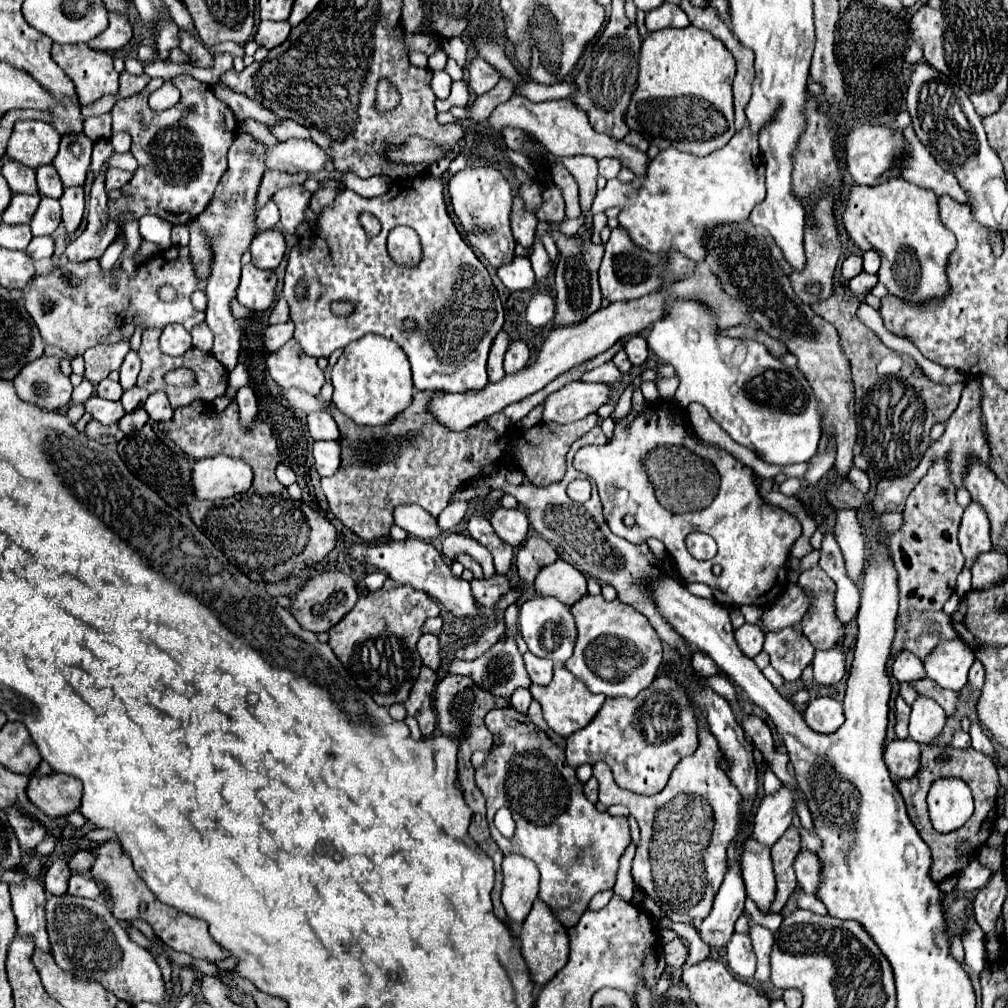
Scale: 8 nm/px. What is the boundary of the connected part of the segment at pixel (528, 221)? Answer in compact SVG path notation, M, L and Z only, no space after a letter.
M515 196L513 200L513 216L511 216L511 228L513 228L513 236L515 240L529 248L533 246L533 236L535 236L535 228L537 228L537 218L535 212L527 210L523 200L519 200L519 196Z

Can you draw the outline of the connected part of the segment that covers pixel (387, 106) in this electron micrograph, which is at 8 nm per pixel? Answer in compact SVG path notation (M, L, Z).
M379 80L377 84L377 108L379 112L389 112L391 108L395 108L395 104L399 104L399 92L397 88L389 82L389 80Z

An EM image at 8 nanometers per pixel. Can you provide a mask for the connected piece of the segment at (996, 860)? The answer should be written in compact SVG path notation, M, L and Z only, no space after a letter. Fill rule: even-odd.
M983 846L983 848L979 848L979 860L985 864L985 866L989 866L991 870L999 870L1001 868L1001 852L999 850L993 850L993 848L989 848L989 846Z

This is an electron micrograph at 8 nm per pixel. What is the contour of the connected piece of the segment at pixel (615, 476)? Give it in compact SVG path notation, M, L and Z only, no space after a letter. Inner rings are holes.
M669 402L655 406L655 412L651 406L645 406L641 416L633 416L631 412L627 418L615 422L615 436L607 442L607 446L581 448L573 458L573 466L595 480L603 502L603 514L613 534L635 544L641 544L647 538L661 540L669 556L675 558L675 568L683 584L703 582L711 586L715 600L723 606L771 606L779 592L787 586L789 548L801 536L801 522L787 510L763 502L757 494L757 476L751 468L737 462L729 452L691 438L683 424L673 422L673 414L677 414L677 410ZM625 516L633 516L635 526L625 526ZM693 530L715 538L719 552L713 560L699 562L685 550L685 536ZM713 564L723 568L721 576L713 576Z

